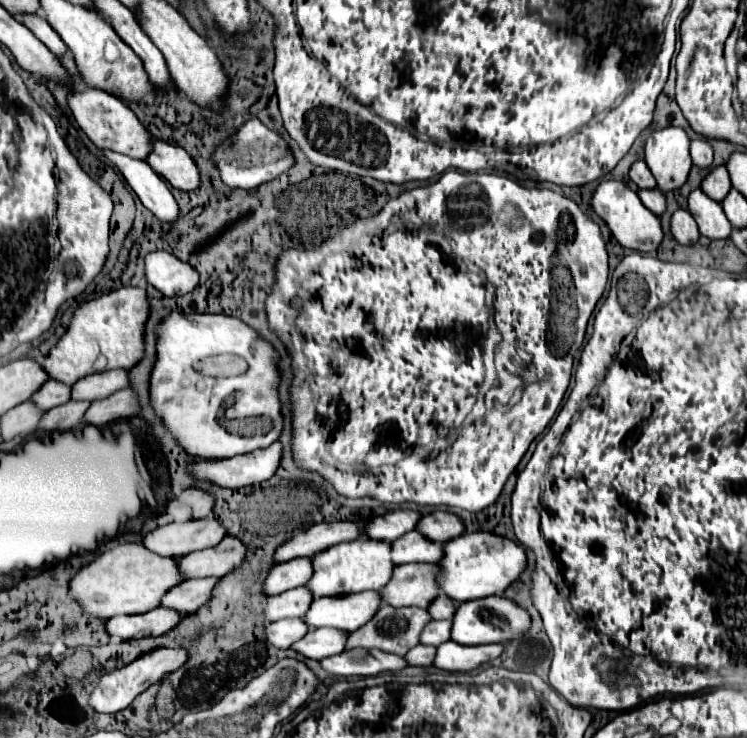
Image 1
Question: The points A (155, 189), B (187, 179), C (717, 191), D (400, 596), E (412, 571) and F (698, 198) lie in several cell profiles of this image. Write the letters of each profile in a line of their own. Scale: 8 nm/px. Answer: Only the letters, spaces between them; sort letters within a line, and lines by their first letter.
A
B
C
D E
F

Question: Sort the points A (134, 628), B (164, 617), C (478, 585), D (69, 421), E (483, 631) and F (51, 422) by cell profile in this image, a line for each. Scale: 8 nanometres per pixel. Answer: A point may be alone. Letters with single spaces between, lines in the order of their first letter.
A B
C
D F
E

